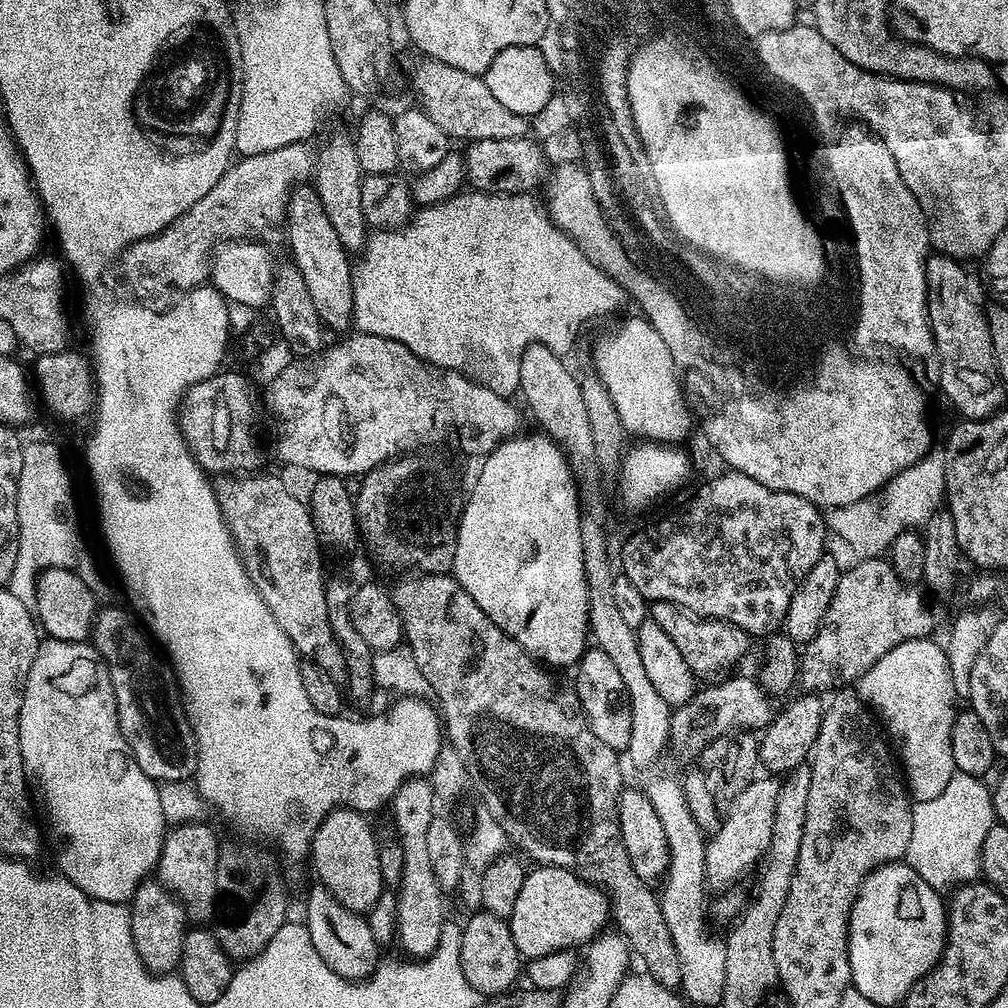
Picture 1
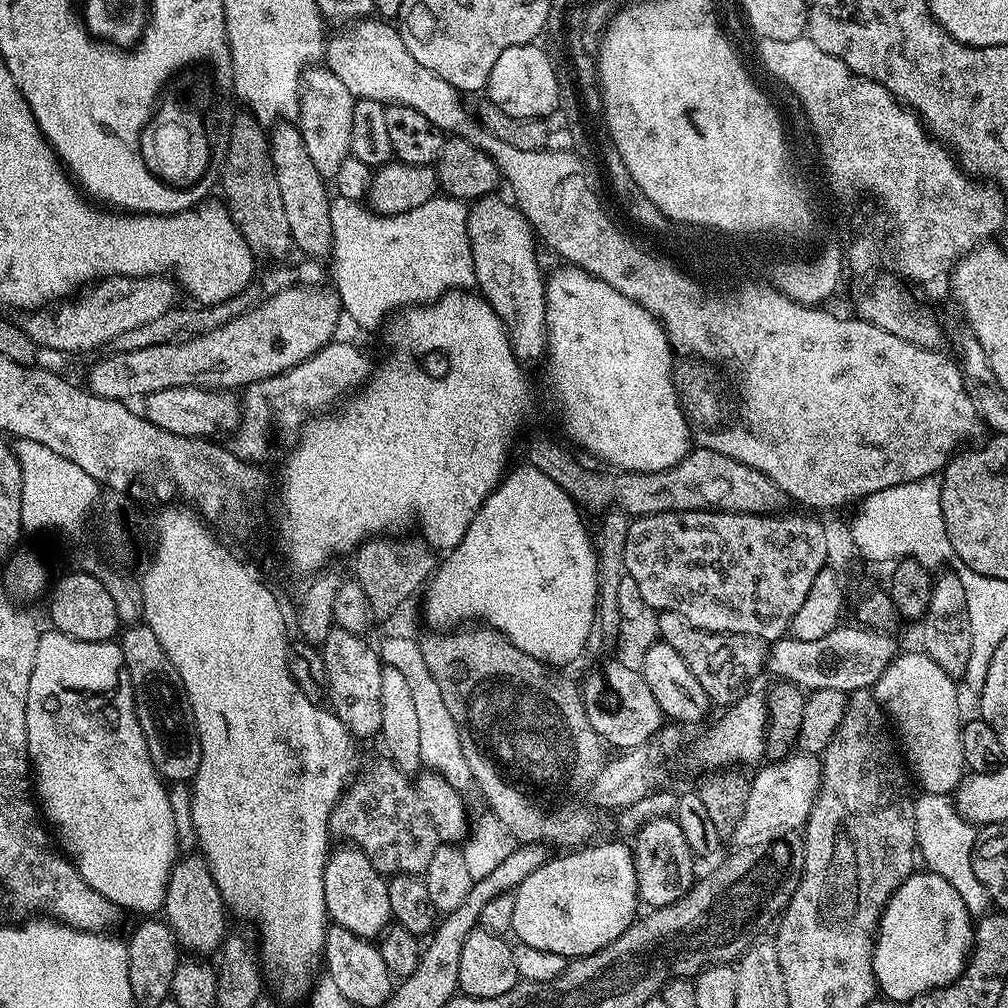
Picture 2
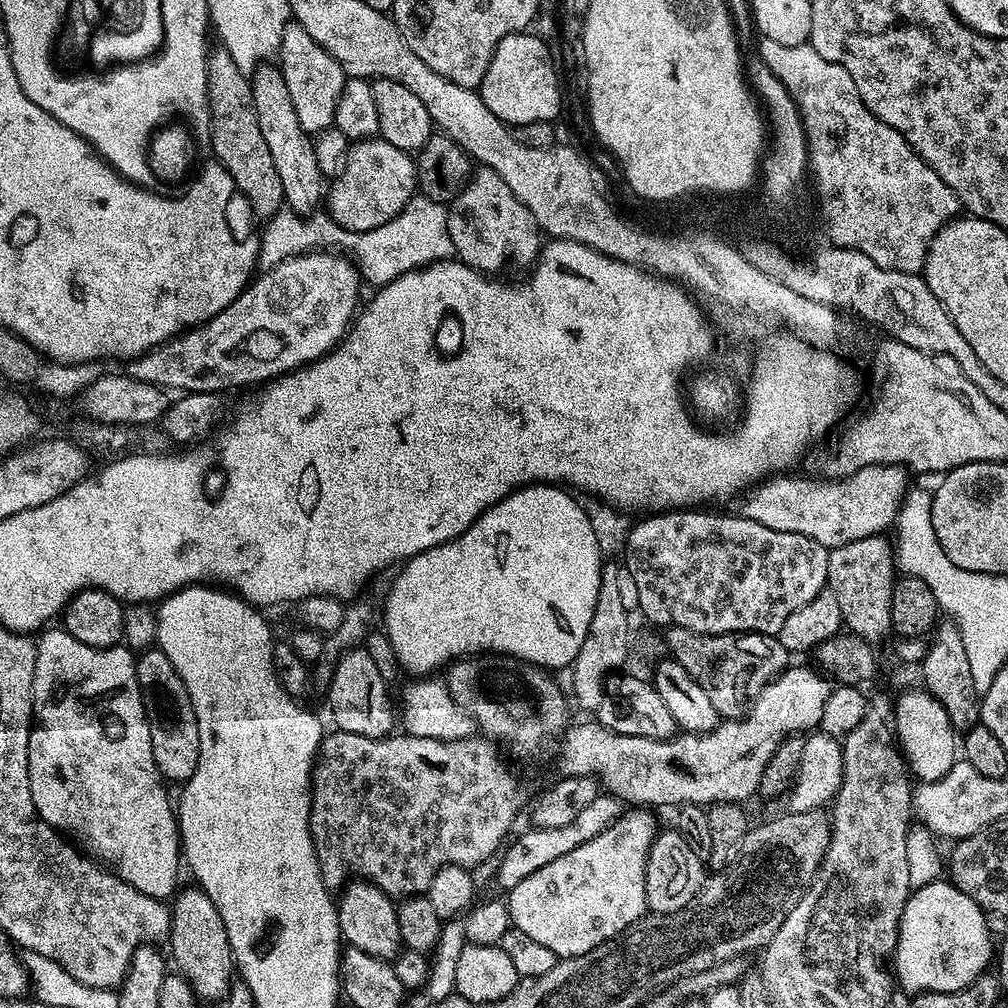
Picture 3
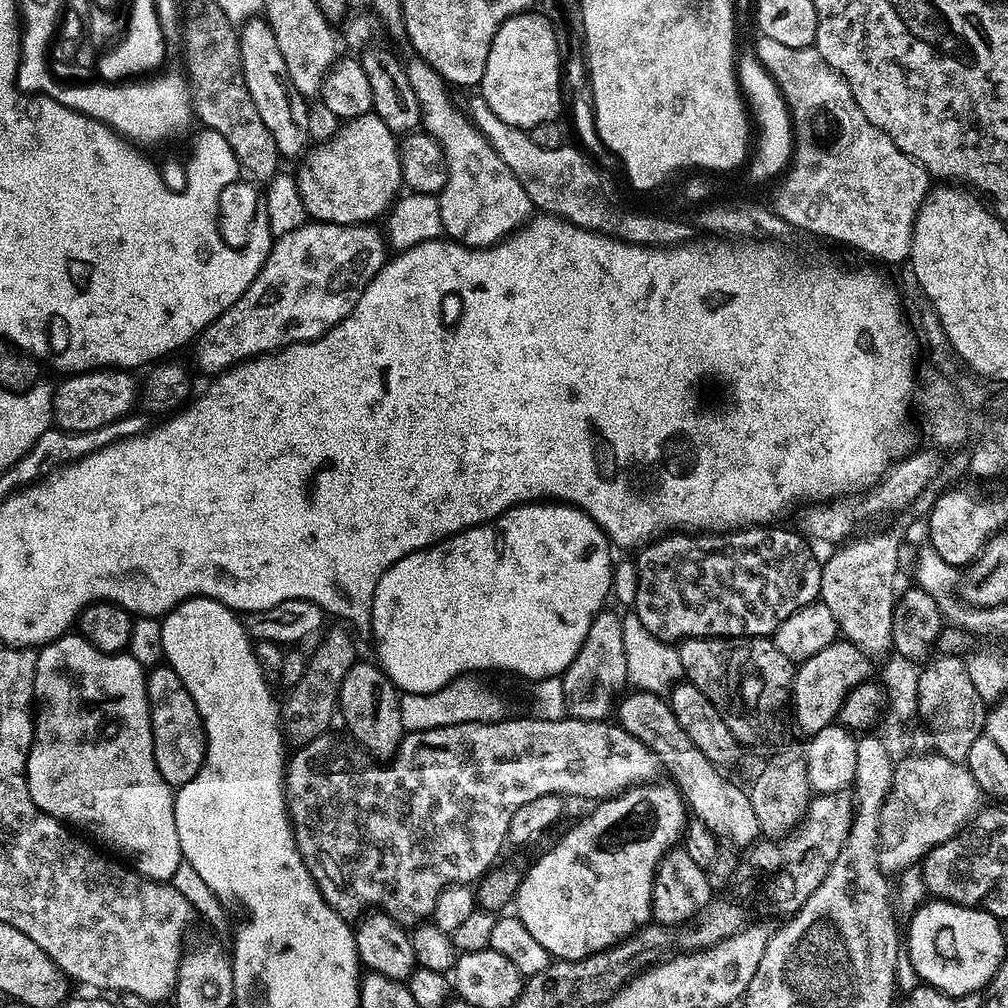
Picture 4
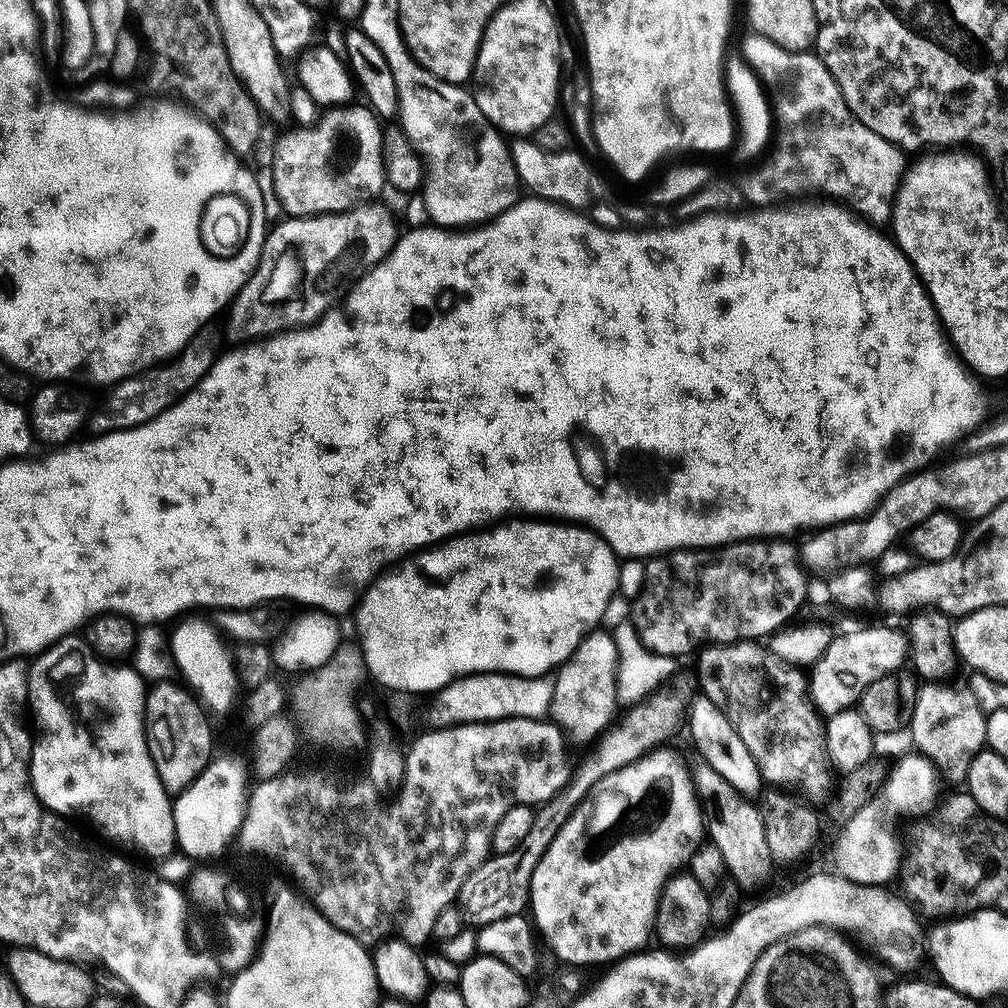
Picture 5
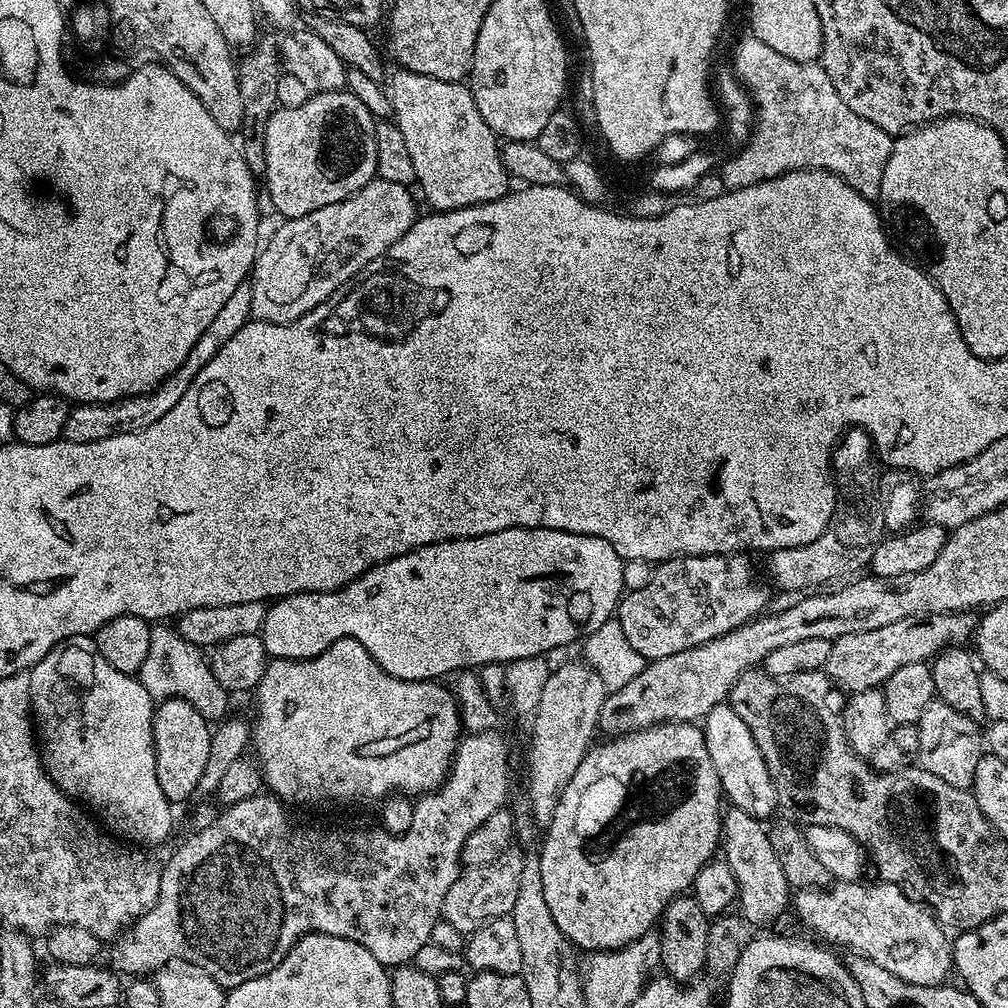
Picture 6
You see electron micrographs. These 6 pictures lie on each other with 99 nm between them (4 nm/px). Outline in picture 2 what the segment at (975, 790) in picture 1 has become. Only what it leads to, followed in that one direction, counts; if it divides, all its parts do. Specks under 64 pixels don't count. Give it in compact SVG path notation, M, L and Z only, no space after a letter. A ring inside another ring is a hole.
M924 792L920 796L915 799L914 818L917 851L923 865L927 871L938 874L950 883L973 919L987 916L992 910L992 903L985 887L974 874L972 864L972 852L978 839L975 825L961 817L949 795L930 795Z

